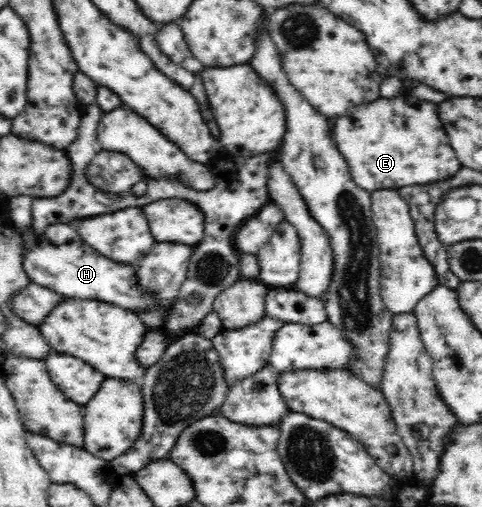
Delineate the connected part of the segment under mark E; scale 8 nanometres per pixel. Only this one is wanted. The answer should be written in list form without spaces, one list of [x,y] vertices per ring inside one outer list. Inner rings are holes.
[[[404,90],[394,97],[380,96],[368,105],[358,105],[346,115],[332,119],[330,122],[333,141],[345,157],[356,185],[372,192],[376,189],[400,189],[404,185],[424,185],[452,177],[460,169],[460,161],[450,147],[448,135],[436,111],[437,107],[438,104],[433,101],[426,101],[409,90]]]

